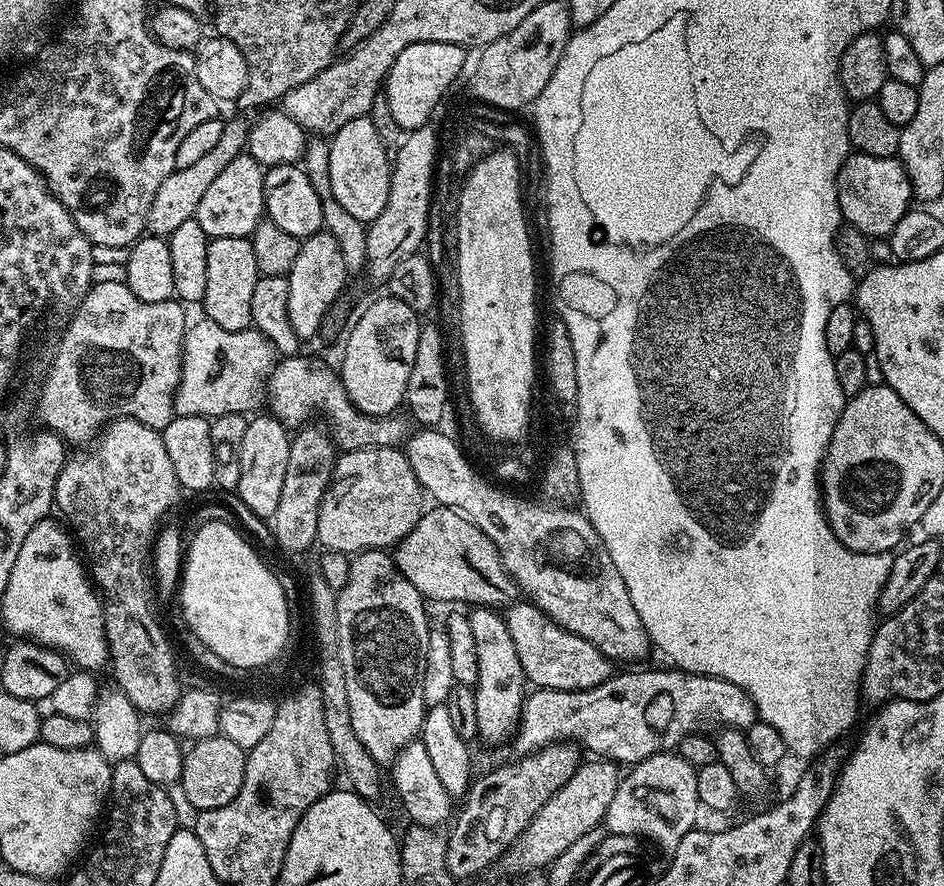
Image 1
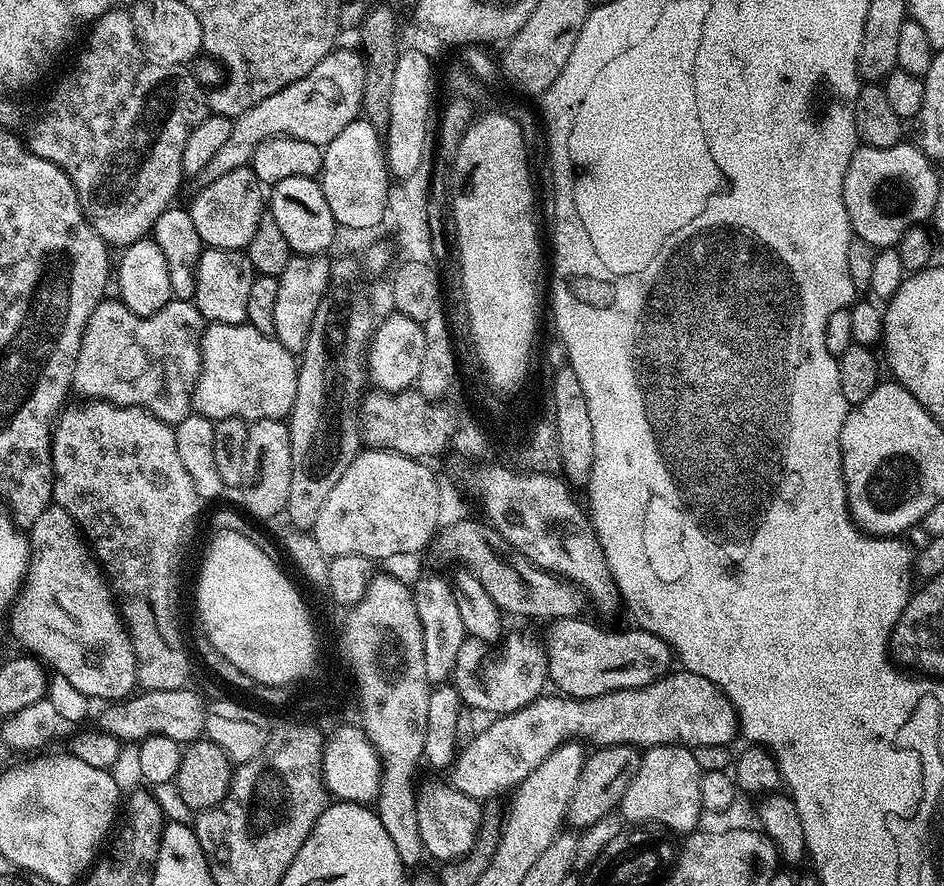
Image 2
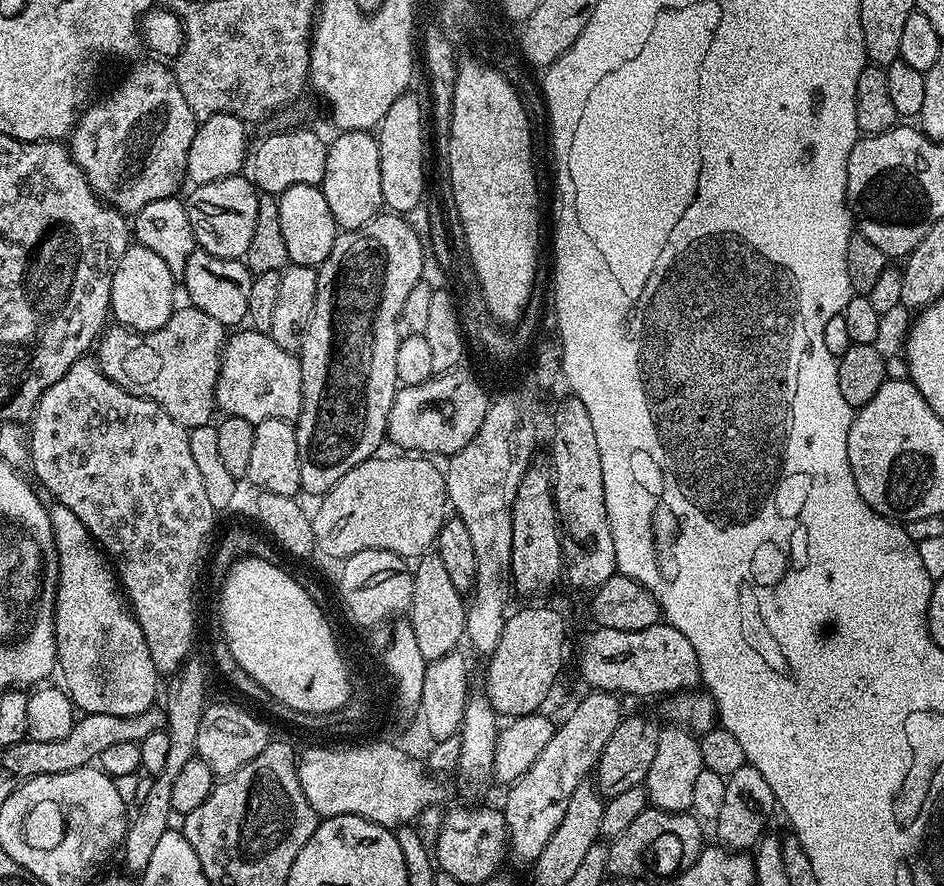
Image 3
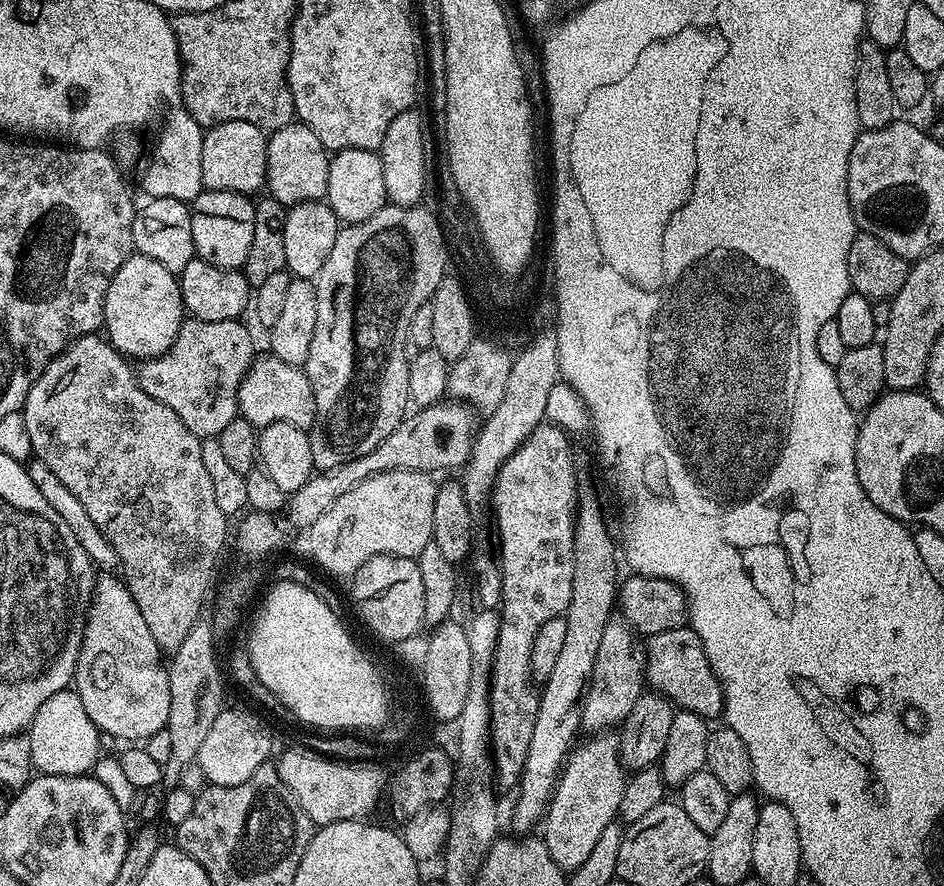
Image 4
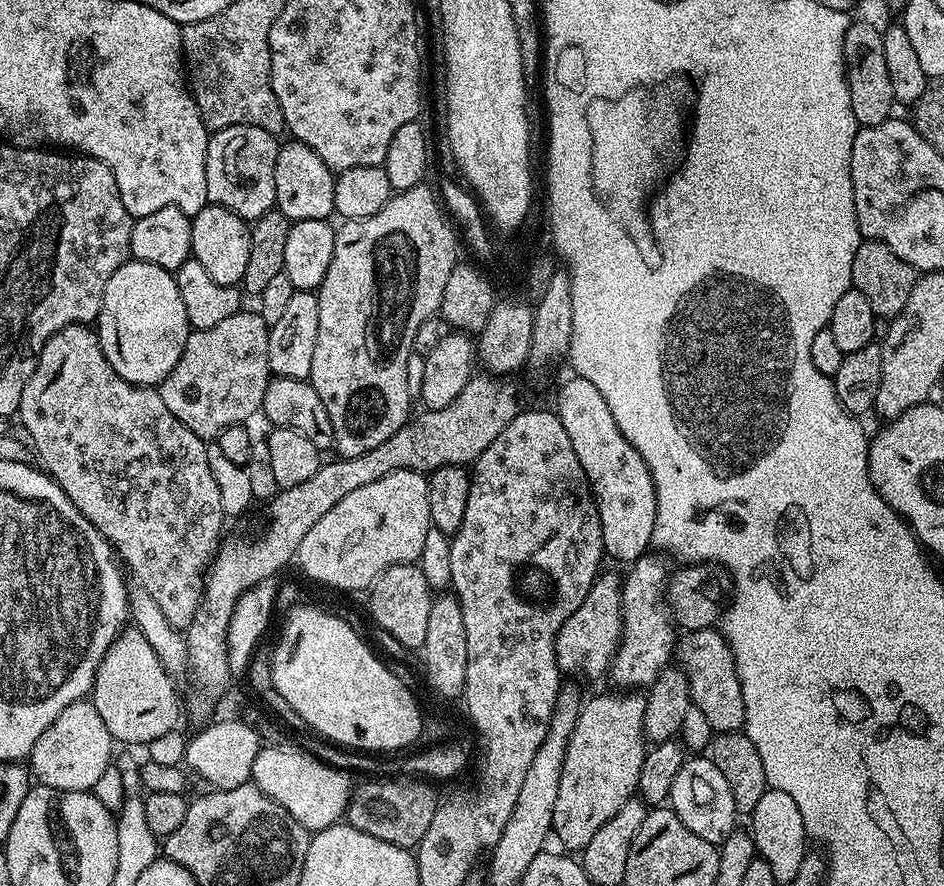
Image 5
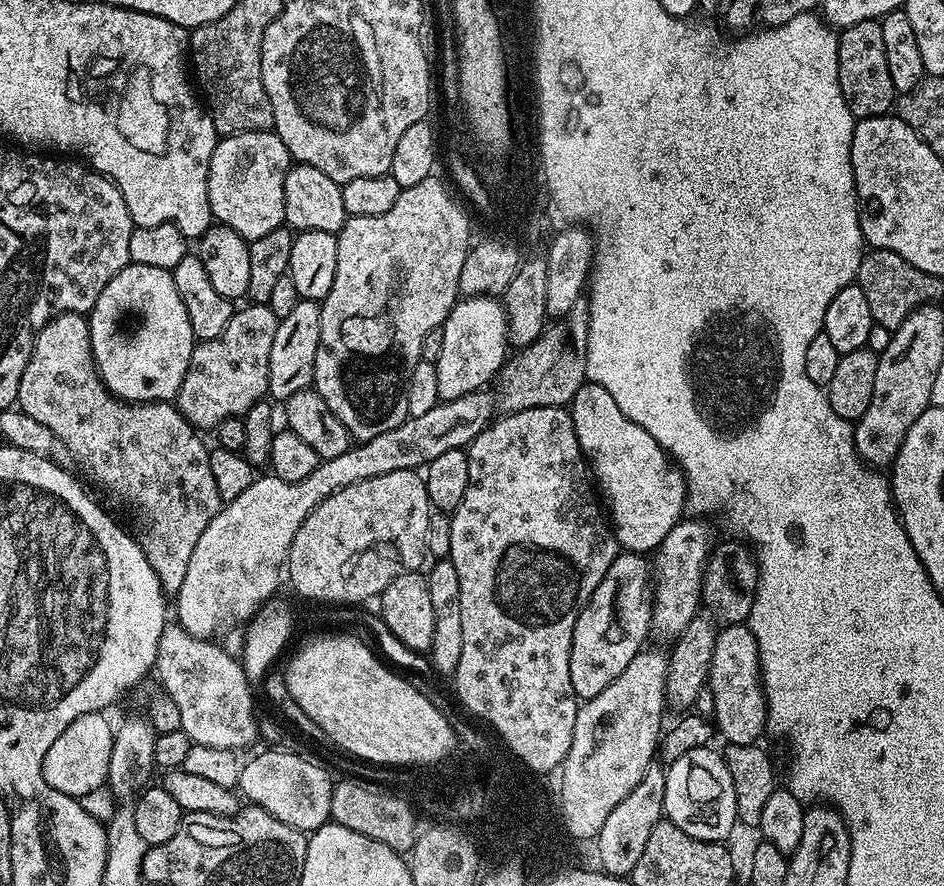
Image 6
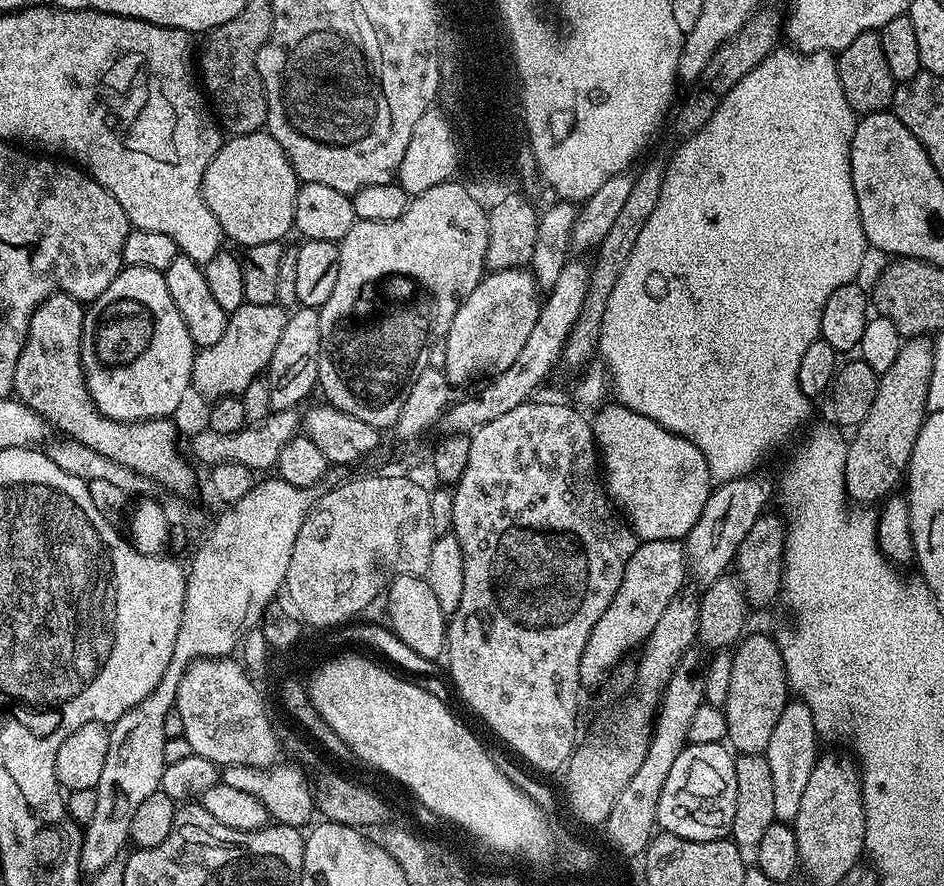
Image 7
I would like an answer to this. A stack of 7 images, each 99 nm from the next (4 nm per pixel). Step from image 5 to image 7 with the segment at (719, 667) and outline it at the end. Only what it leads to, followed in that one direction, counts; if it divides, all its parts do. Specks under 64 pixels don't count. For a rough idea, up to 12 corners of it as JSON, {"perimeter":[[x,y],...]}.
{"perimeter":[[748,634],[731,655],[727,743],[767,753],[790,703],[780,645]]}

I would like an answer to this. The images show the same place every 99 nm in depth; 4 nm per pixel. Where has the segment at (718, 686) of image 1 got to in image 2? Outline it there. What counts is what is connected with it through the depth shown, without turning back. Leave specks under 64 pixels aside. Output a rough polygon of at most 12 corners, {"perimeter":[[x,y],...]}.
{"perimeter":[[672,670],[589,700],[542,694],[450,765],[487,801],[559,744],[728,746],[721,688]]}

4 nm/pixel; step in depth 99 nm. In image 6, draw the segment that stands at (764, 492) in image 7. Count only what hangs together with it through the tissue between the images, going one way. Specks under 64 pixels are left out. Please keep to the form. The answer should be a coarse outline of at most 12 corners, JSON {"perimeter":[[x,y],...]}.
{"perimeter":[[681,519],[654,553],[652,626],[701,611],[712,536]]}

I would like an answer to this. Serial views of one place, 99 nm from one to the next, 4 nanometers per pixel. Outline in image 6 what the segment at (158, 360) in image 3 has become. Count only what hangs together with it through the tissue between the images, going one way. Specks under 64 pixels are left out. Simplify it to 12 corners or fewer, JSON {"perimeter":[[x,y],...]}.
{"perimeter":[[233,311],[192,351],[175,403],[197,430],[268,396],[280,325]]}

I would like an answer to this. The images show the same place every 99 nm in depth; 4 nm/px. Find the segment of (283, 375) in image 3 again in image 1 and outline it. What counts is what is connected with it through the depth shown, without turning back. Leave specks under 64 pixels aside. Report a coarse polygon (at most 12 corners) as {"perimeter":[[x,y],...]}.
{"perimeter":[[189,323],[172,411],[265,403],[275,346],[253,327]]}

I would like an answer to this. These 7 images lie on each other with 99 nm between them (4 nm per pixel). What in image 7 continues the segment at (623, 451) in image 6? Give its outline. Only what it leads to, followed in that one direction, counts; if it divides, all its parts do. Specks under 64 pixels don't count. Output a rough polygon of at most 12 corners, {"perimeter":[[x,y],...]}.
{"perimeter":[[619,402],[590,423],[611,503],[683,541],[714,487],[694,442]]}

